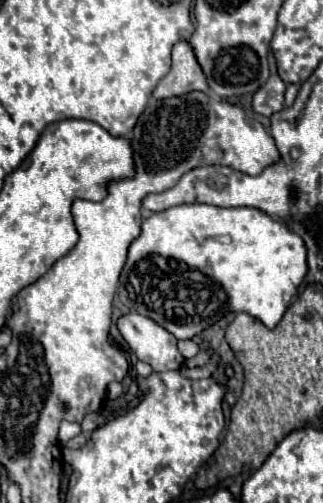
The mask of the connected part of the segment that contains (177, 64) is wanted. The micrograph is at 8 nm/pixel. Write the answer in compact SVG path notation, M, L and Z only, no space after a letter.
M181 40L173 46L171 52L171 70L169 74L157 84L153 96L165 98L165 96L181 96L191 90L211 92L207 86L207 78L195 58L195 52L187 40Z

